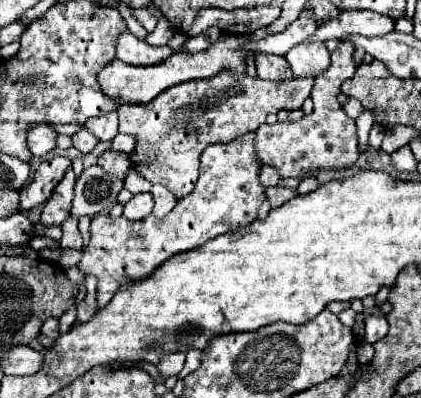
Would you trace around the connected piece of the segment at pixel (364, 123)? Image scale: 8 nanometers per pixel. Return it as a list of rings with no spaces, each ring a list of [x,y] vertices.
[[[368,110],[362,112],[360,120],[356,120],[356,126],[358,126],[358,136],[360,136],[360,152],[366,152],[370,148],[370,142],[368,142],[368,136],[370,136],[370,128],[372,128],[374,120],[372,120],[372,114]]]

